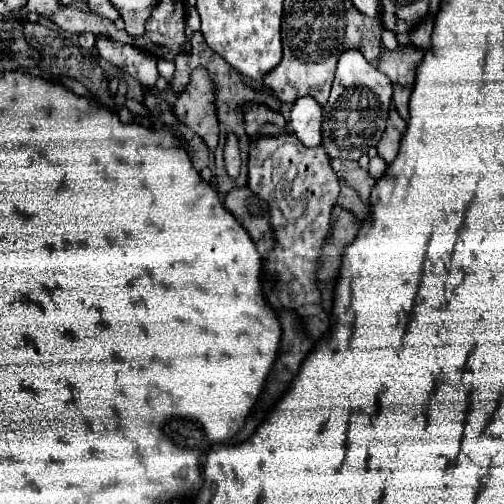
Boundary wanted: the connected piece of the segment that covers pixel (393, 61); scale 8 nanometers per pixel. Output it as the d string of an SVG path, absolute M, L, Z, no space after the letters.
M403 46L395 52L385 52L377 64L377 70L387 74L393 84L393 104L403 120L409 120L409 96L413 90L415 68L423 58L423 50L415 46Z

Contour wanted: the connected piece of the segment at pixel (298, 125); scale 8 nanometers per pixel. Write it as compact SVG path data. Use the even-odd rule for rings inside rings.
M309 96L299 98L291 108L293 134L307 148L321 146L321 120L323 120L323 110Z

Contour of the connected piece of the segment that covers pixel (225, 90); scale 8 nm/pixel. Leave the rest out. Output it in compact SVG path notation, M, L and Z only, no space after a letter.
M195 32L193 34L193 40L191 40L191 52L189 50L183 50L183 52L179 52L177 54L177 58L175 58L175 76L173 76L173 80L171 80L171 90L175 92L175 94L181 94L185 88L187 88L187 84L189 84L189 80L191 80L191 72L197 68L197 66L201 66L201 68L205 68L207 70L207 74L209 74L209 78L211 78L211 82L213 82L213 86L215 86L215 114L217 114L217 118L219 118L219 128L223 130L223 132L227 132L227 130L233 130L235 134L237 134L237 140L239 140L239 150L241 150L241 160L243 160L243 164L241 164L241 176L237 178L237 180L215 180L215 190L219 192L219 194L227 194L229 190L233 190L233 188L243 188L243 186L247 186L247 152L249 152L249 144L245 144L245 128L243 128L243 122L241 122L241 116L239 116L239 108L247 102L247 100L259 100L259 102L271 102L271 108L277 108L279 110L279 106L281 106L281 102L273 96L273 94L259 94L259 92L255 92L255 90L251 90L249 86L245 86L243 82L241 82L241 76L239 76L239 72L237 70L233 70L219 54L215 54L215 52L211 52L211 48L207 46L207 42L205 42L205 38L203 38L203 34L201 32Z

